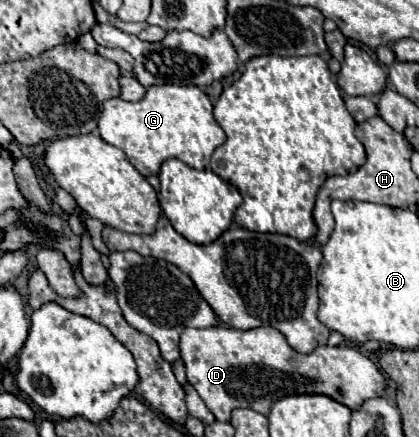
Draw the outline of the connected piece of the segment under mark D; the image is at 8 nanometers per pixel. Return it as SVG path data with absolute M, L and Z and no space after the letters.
M186 327L180 335L180 353L182 361L186 367L186 375L190 385L198 391L206 407L212 411L212 415L218 421L230 421L232 409L238 407L250 407L262 415L268 415L270 405L284 397L284 395L294 395L294 393L322 393L328 395L350 409L360 407L360 403L368 397L376 397L384 393L384 375L378 371L378 367L360 351L338 345L338 347L328 347L328 345L318 345L312 353L298 353L294 351L286 337L274 329L274 327L256 327L248 331L232 329L232 327L206 327L206 329L192 329Z

